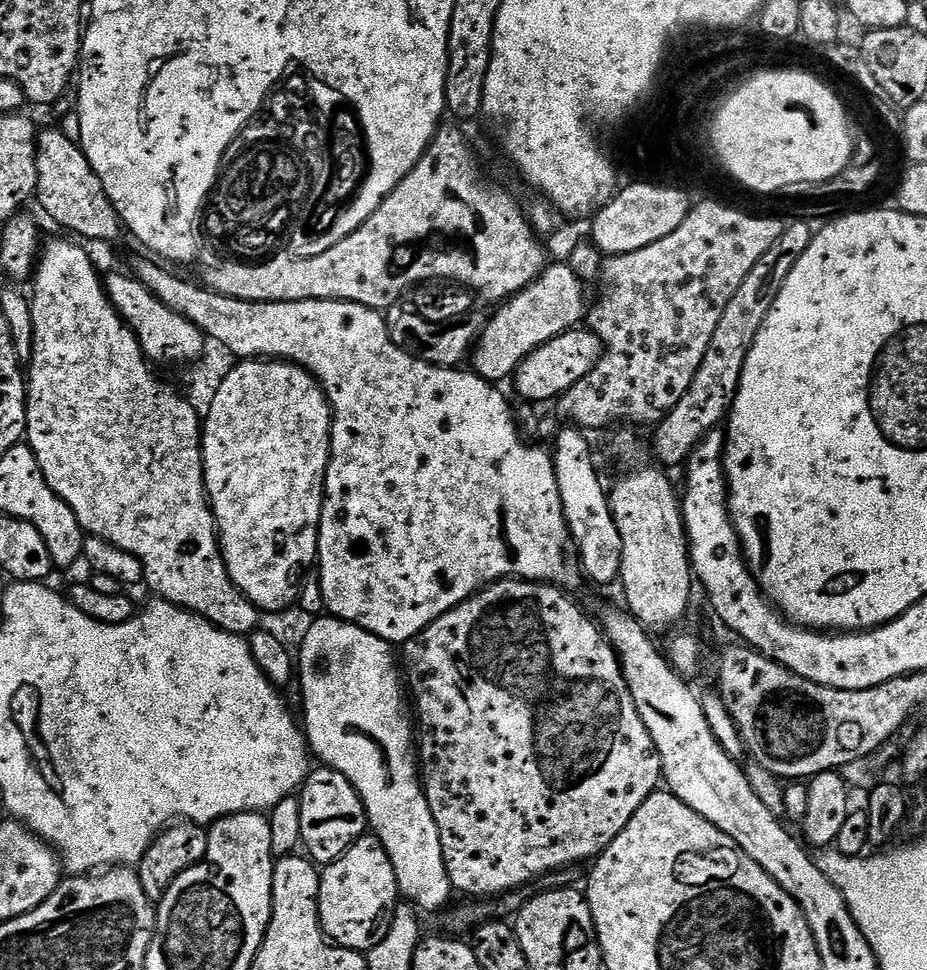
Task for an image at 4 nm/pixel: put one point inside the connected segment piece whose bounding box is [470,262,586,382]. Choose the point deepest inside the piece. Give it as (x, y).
(553, 304)

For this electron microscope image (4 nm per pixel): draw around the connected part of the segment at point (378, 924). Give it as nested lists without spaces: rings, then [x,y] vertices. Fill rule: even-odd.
[[[365,834],[320,872],[320,927],[337,948],[367,954],[390,930],[400,887],[382,842]]]

